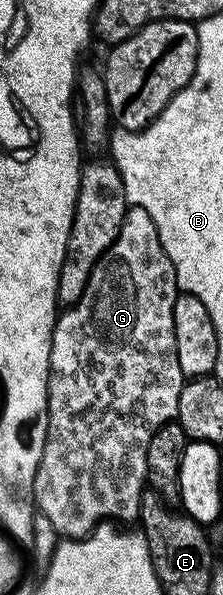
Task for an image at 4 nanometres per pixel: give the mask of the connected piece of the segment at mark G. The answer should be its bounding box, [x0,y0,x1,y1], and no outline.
[34,206,184,539]

